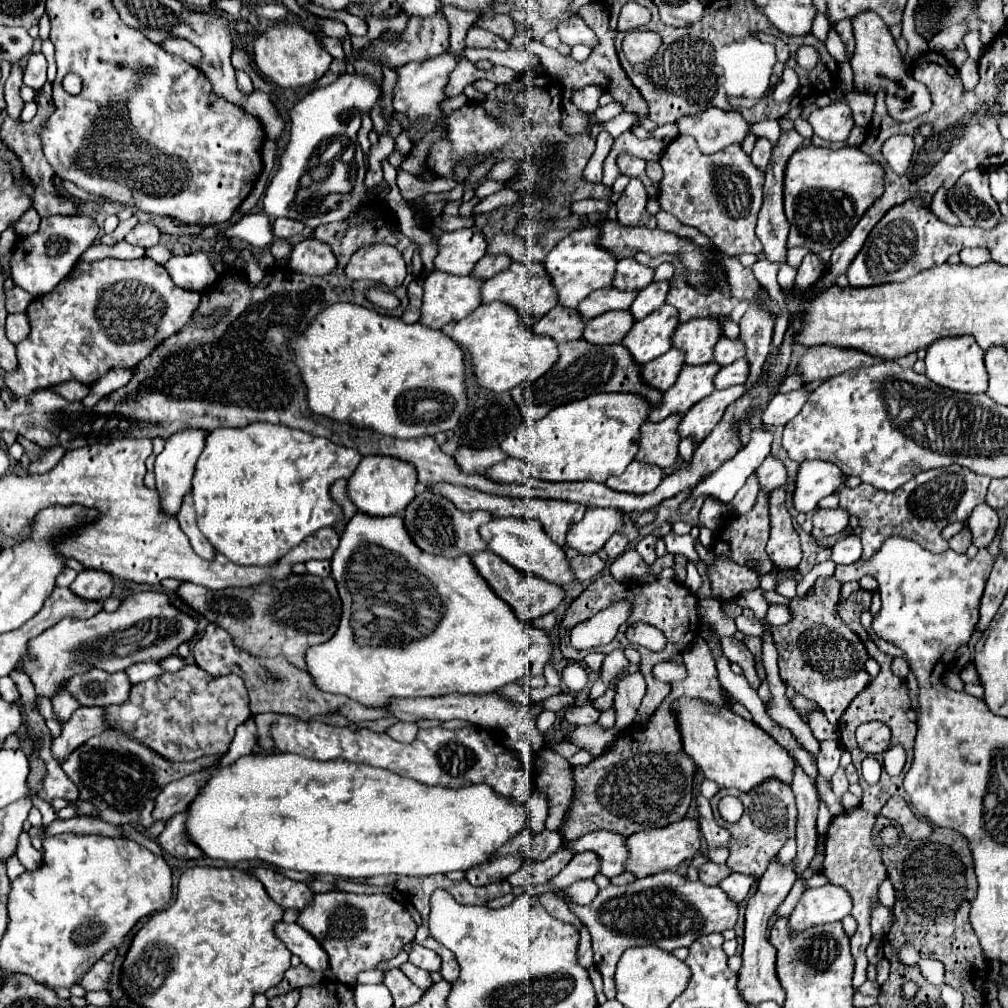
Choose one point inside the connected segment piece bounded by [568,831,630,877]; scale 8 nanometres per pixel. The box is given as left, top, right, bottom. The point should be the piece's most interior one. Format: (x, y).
(611, 848)

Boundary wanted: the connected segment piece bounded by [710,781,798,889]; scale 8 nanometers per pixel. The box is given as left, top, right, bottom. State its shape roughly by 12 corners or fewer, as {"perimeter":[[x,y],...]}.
{"perimeter":[[764,783],[738,795],[744,815],[728,823],[710,799],[716,823],[734,835],[726,865],[754,877],[794,837],[790,787]]}

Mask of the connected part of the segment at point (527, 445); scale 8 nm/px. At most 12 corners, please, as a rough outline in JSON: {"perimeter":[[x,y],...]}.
{"perimeter":[[598,393],[500,443],[544,481],[606,483],[652,405]]}

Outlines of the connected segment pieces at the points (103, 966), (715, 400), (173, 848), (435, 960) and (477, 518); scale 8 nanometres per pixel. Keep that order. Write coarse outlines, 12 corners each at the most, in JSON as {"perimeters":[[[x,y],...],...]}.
{"perimeters":[[[96,961],[78,981],[86,991],[108,989],[110,963]],[[744,385],[714,391],[680,421],[680,437],[702,441]],[[188,809],[174,815],[158,843],[178,859],[202,855],[186,835]],[[414,941],[410,963],[426,971],[438,971],[438,953]],[[422,491],[404,511],[422,551],[458,557],[484,551],[488,511],[460,511]]]}

